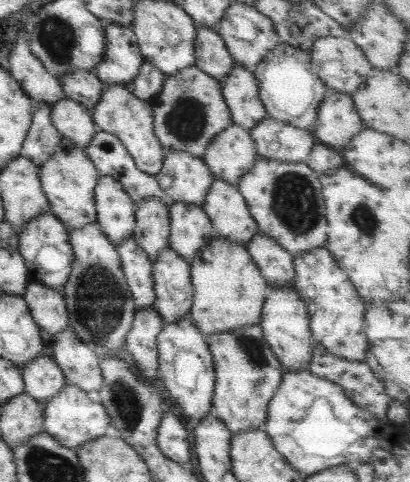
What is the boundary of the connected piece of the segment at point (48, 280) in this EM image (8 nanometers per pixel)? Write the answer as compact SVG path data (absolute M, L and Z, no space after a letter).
M47 209L20 227L17 238L19 239L20 255L30 270L31 279L52 289L63 291L71 271L66 271L66 277L60 277L60 271L58 273L44 271L36 259L38 259L40 247L44 247L44 245L52 245L58 251L66 253L70 259L74 259L69 240L69 229Z

